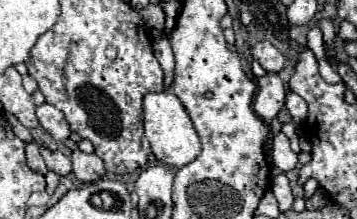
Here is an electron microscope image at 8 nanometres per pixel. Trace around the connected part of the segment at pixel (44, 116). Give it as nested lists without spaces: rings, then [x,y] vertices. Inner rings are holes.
[[[41,104],[41,106],[37,108],[37,118],[39,118],[41,126],[43,126],[59,144],[63,144],[63,142],[69,138],[69,134],[71,134],[69,124],[67,124],[63,112],[57,110],[55,106],[51,106],[51,104]]]

